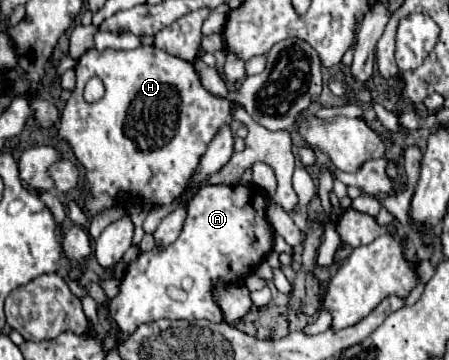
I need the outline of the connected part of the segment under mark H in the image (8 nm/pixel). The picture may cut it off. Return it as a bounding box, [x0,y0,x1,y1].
[59,45,233,217]

